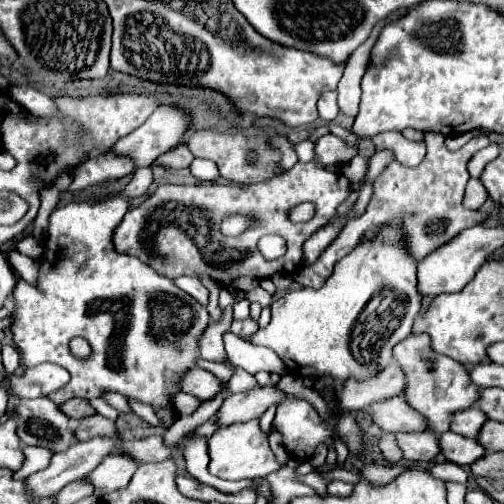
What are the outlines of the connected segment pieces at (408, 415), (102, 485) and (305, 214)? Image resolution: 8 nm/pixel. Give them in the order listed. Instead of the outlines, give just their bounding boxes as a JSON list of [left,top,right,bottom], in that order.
[[367,396,425,432],[89,452,141,498],[289,202,314,222]]

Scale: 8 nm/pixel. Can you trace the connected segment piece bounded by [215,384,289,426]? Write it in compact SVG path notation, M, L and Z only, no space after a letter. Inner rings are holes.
M273 384L263 386L263 388L253 388L249 392L229 394L215 416L221 426L247 422L247 420L259 418L269 406L277 406L281 404L281 400L287 400L287 398L289 394L273 388Z

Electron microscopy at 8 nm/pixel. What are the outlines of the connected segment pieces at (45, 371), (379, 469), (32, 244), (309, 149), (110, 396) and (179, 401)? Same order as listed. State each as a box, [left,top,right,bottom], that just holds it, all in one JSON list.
[[9,364,67,398],[361,464,405,484],[15,236,43,260],[293,140,313,162],[101,390,131,412],[171,392,201,414]]

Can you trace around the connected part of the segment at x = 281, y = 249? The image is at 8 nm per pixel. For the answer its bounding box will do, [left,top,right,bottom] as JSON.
[257,235,286,260]

